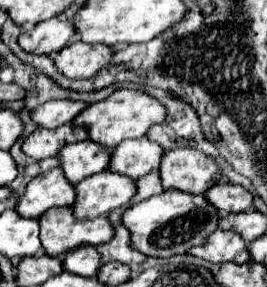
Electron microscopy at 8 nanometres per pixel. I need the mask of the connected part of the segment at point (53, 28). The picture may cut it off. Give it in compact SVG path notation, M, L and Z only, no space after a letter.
M53 17L23 31L17 37L17 43L27 53L51 55L51 53L61 51L61 47L65 47L73 35L75 35L75 29L71 21L59 21L57 17Z

